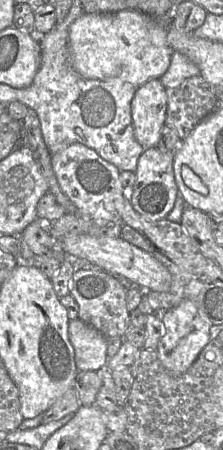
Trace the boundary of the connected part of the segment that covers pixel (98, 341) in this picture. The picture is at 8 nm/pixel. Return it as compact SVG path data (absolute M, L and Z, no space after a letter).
M73 319L69 321L68 334L74 348L75 364L78 371L97 371L108 363L107 338L101 332L80 319Z

